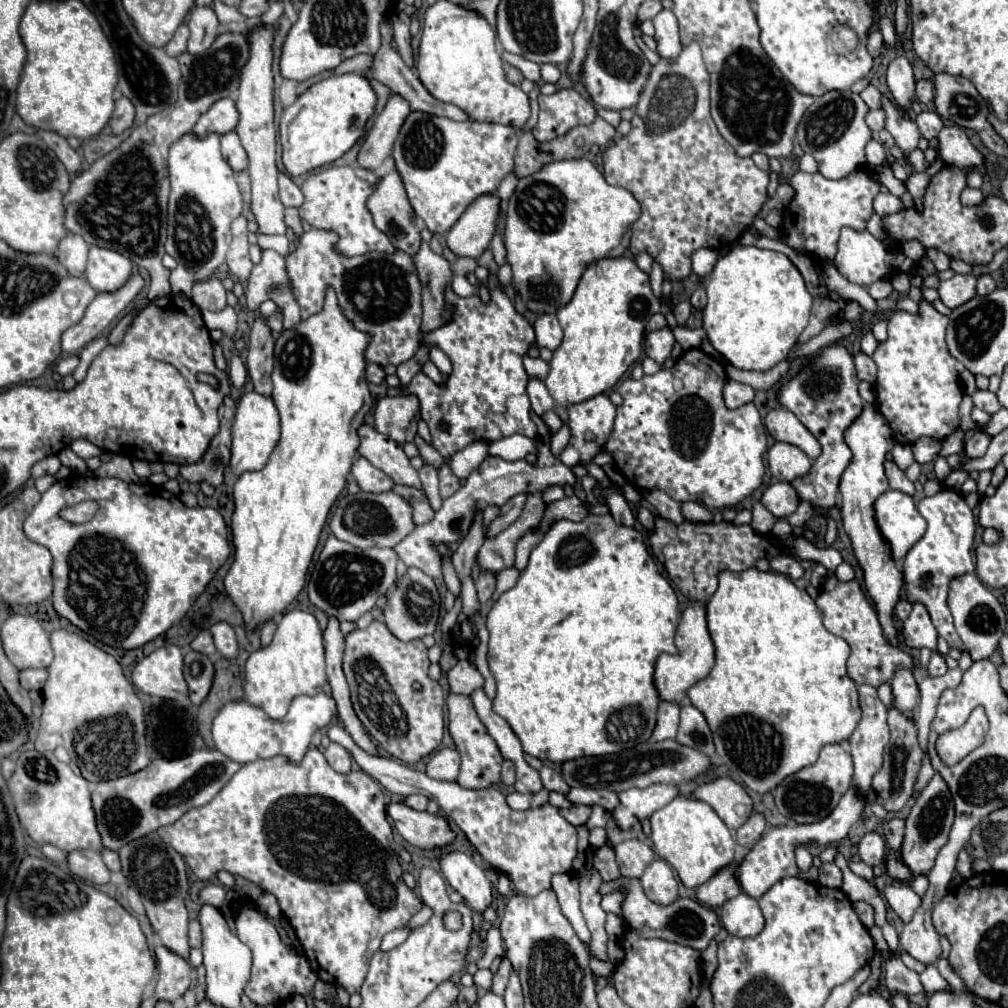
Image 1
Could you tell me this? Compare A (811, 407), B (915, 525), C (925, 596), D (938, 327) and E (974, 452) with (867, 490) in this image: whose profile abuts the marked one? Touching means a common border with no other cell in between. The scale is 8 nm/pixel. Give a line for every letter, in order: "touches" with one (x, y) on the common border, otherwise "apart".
A: touches (851, 453)
B: touches (879, 529)
C: touches (902, 579)
D: touches (879, 410)
E: apart

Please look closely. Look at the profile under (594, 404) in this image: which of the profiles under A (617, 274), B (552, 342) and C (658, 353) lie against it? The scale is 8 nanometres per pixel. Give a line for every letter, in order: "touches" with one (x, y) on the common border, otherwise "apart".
A: touches (588, 398)
B: apart
C: apart

